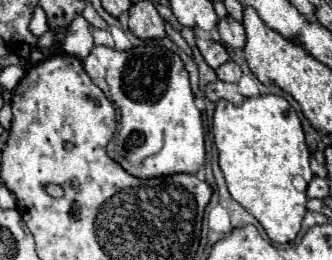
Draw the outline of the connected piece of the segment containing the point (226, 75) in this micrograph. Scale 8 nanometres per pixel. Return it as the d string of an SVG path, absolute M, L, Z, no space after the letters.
M233 60L221 64L215 72L217 72L219 80L223 80L223 82L233 82L233 84L235 84L235 82L239 82L239 78L241 78L241 68L239 68Z

